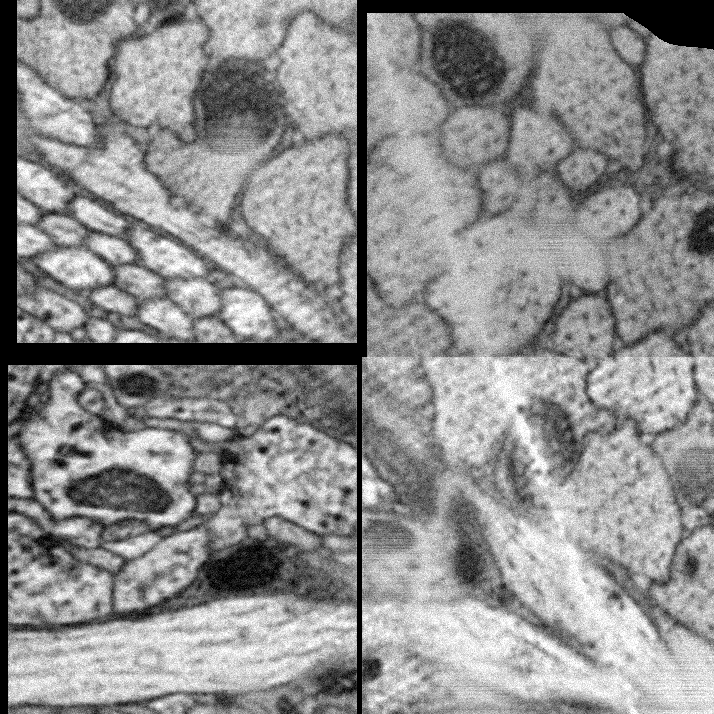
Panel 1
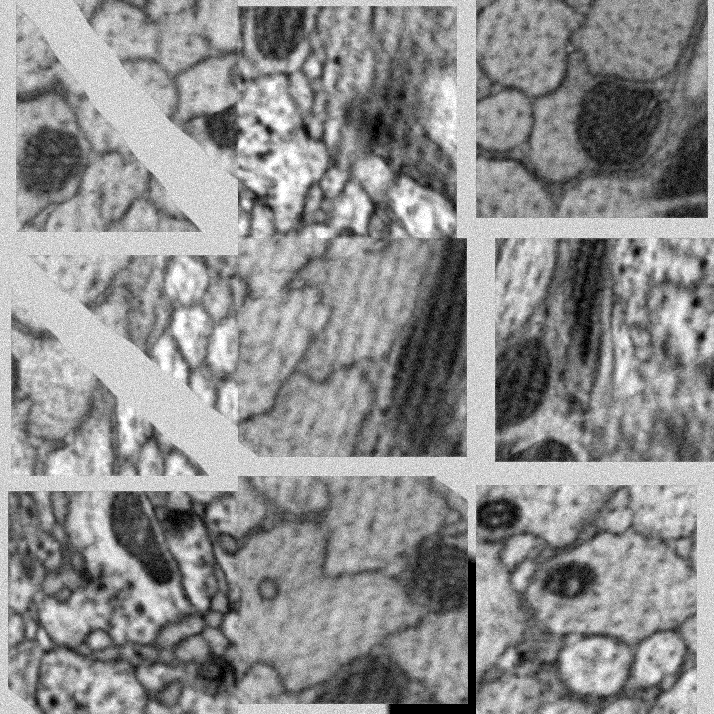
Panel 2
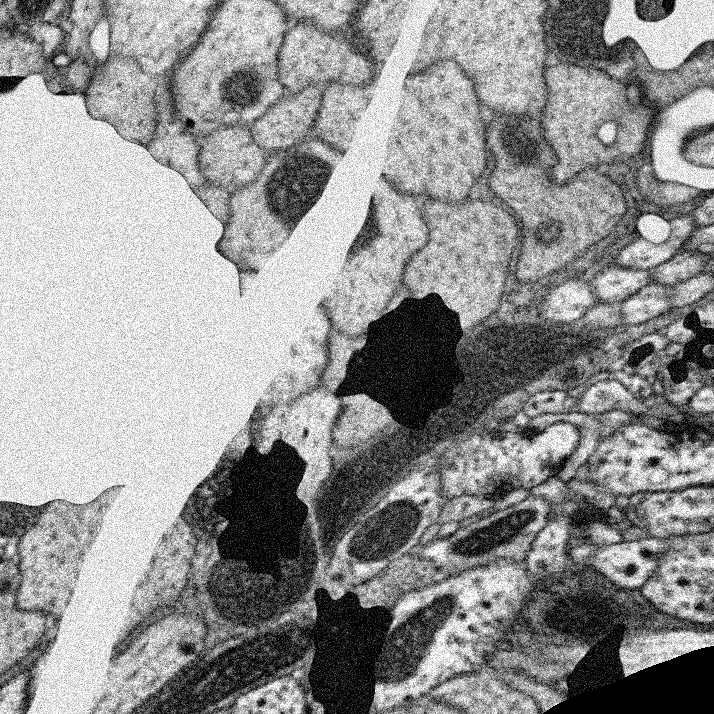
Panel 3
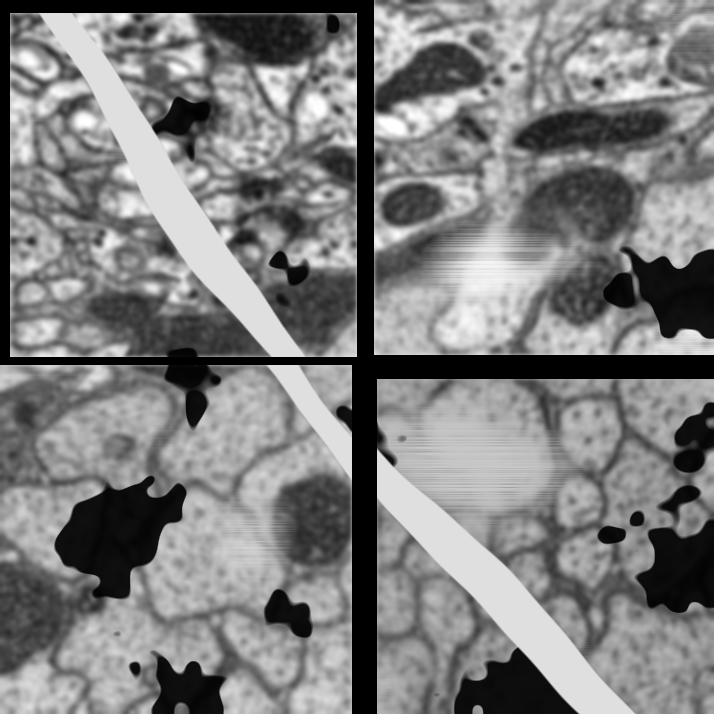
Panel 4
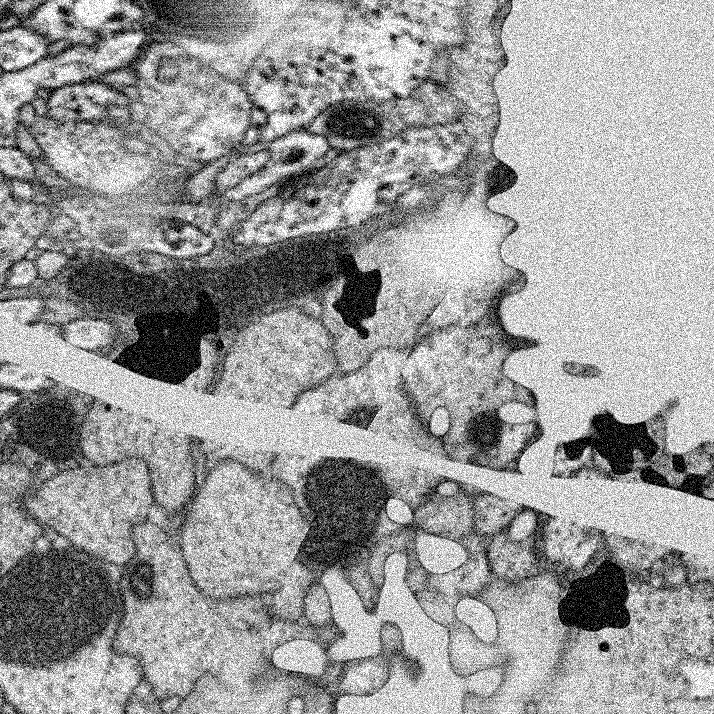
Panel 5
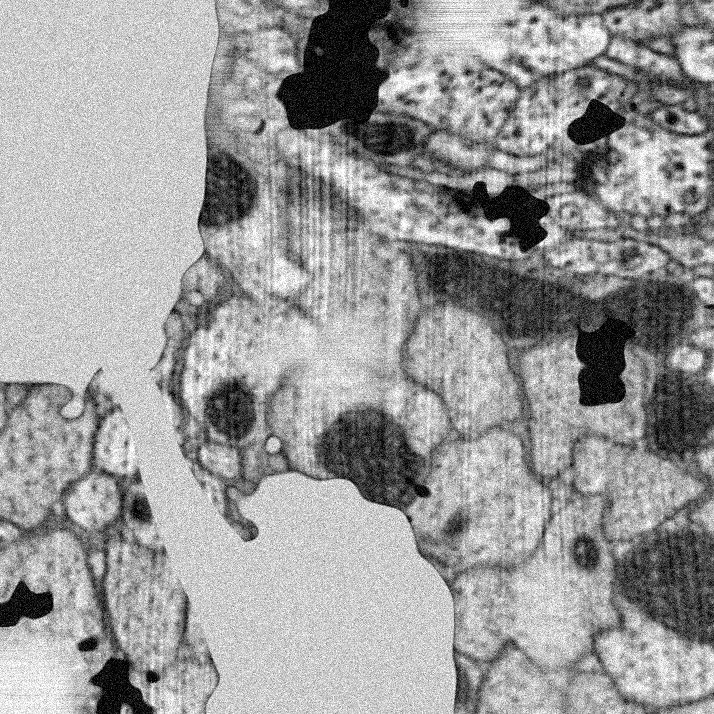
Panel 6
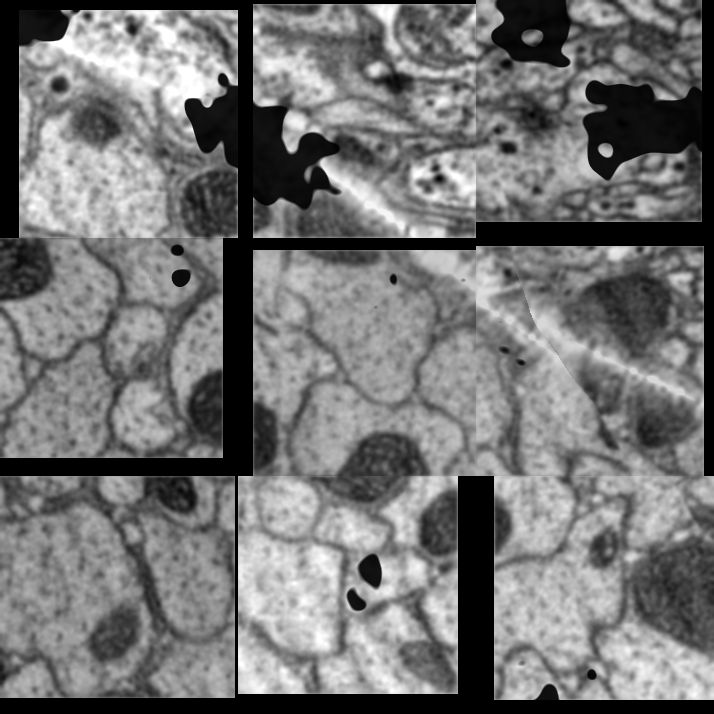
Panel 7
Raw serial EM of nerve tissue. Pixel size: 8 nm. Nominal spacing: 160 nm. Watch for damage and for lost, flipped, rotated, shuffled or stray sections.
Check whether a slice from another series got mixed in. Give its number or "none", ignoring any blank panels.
none

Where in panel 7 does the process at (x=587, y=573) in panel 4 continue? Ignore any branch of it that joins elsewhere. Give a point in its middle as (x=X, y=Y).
(x=124, y=482)

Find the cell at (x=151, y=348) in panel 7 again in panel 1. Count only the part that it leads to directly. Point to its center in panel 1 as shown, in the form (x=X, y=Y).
(x=585, y=332)

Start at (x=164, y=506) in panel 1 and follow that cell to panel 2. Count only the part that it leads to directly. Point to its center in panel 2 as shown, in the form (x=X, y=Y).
(x=131, y=589)

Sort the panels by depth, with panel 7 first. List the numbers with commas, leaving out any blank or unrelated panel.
7, 6, 5, 4, 3, 2, 1

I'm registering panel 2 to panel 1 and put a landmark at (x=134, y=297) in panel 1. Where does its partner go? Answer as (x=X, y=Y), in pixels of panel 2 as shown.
(x=217, y=354)

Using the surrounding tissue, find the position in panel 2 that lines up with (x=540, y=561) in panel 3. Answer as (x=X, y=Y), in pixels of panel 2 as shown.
(x=394, y=158)

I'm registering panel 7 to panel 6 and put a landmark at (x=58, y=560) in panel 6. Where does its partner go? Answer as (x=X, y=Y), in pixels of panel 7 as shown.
(x=97, y=552)

